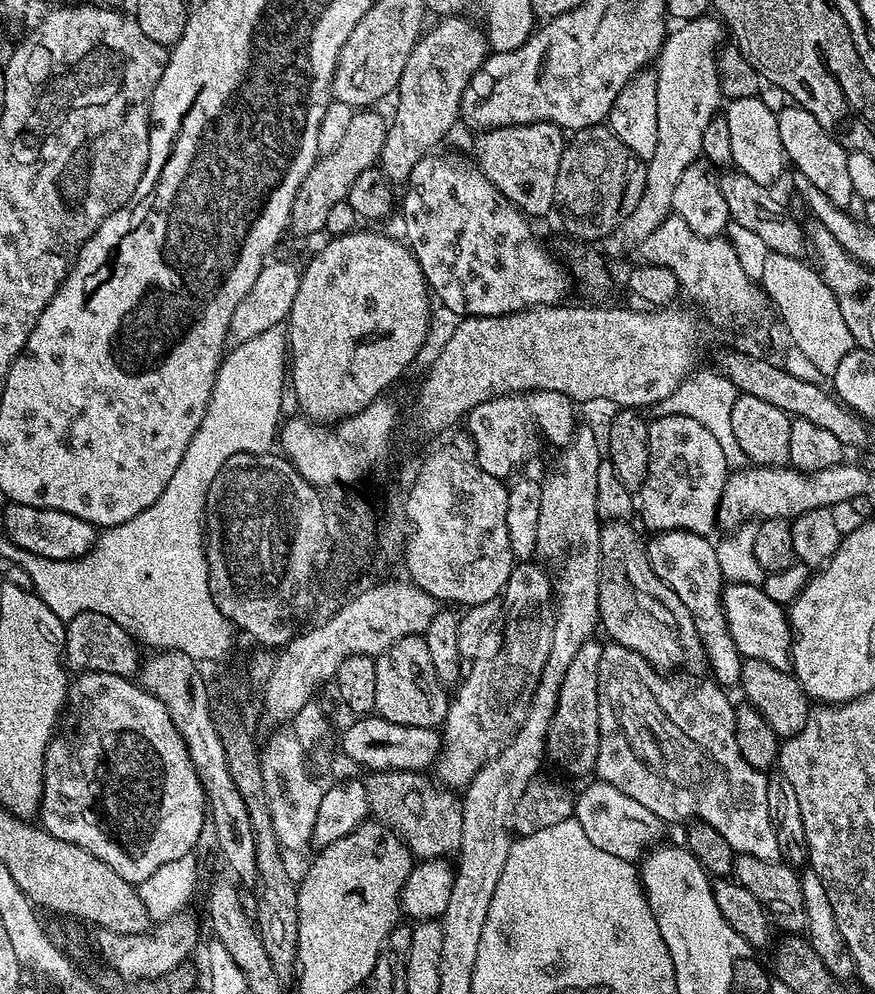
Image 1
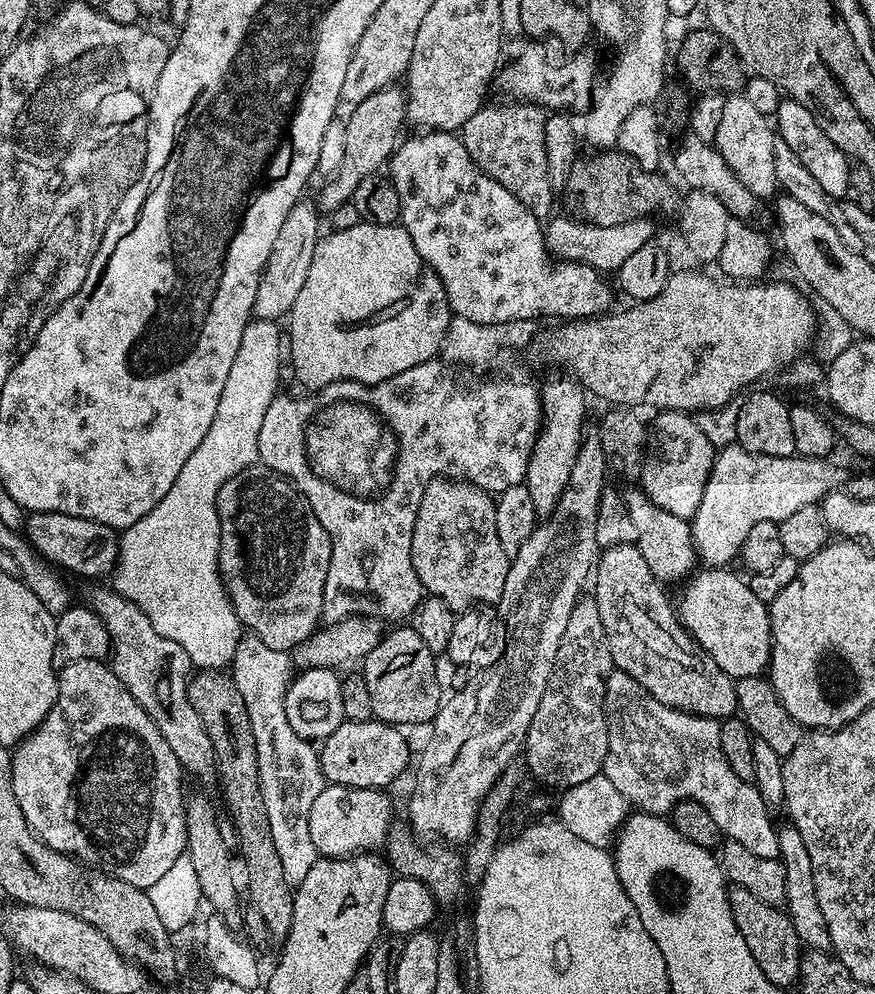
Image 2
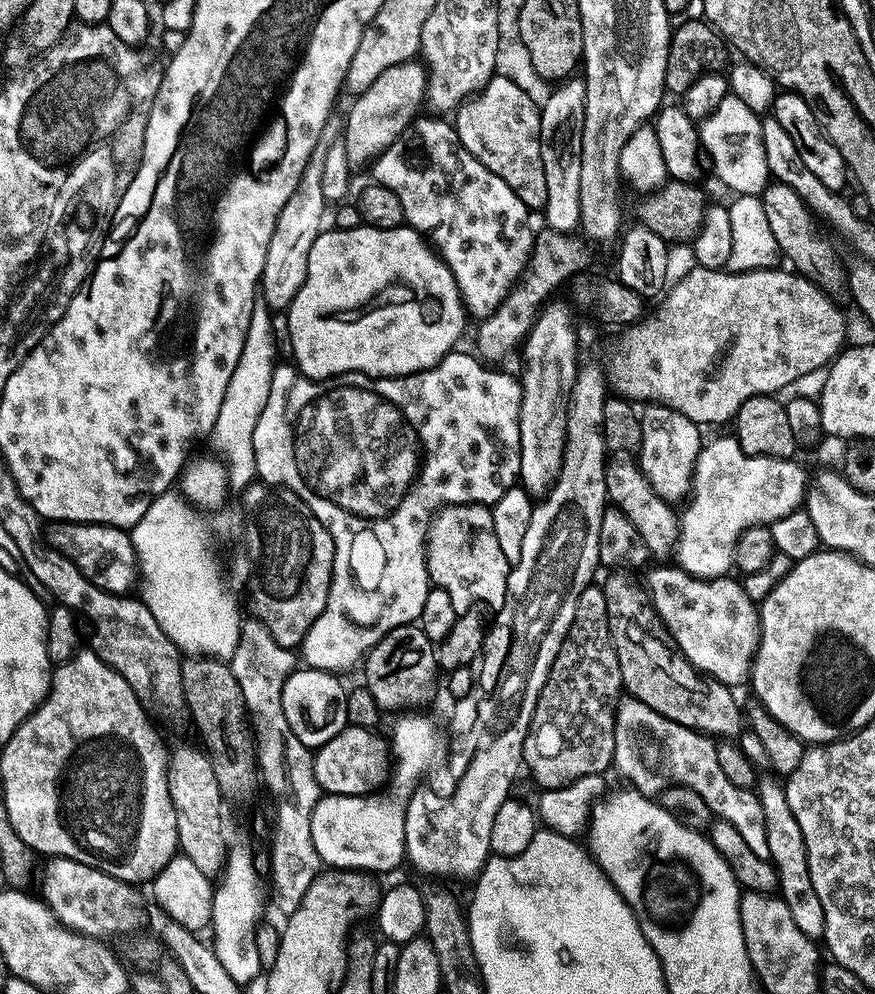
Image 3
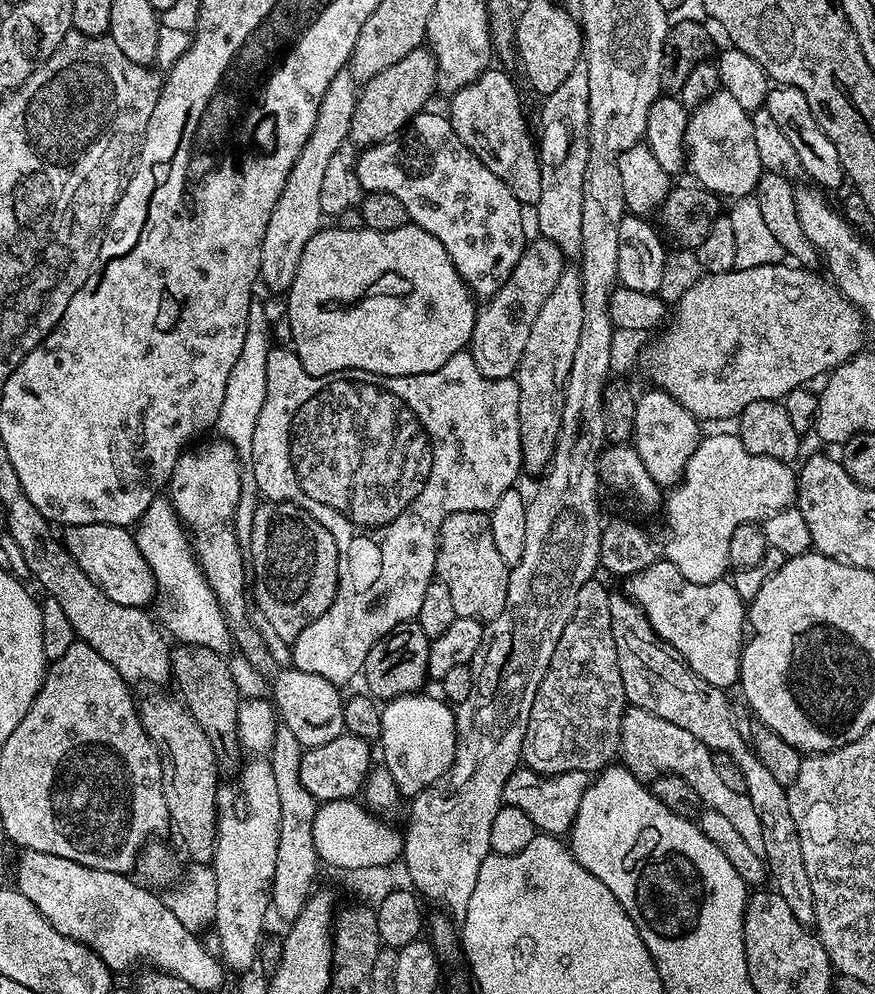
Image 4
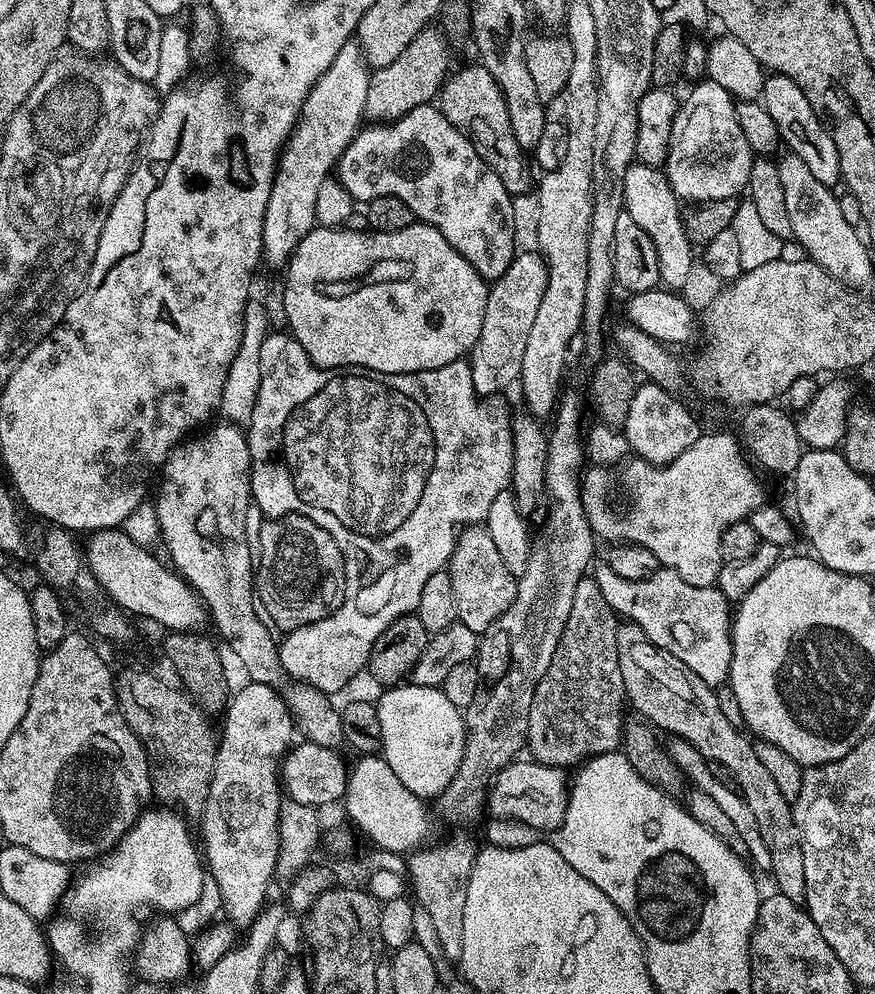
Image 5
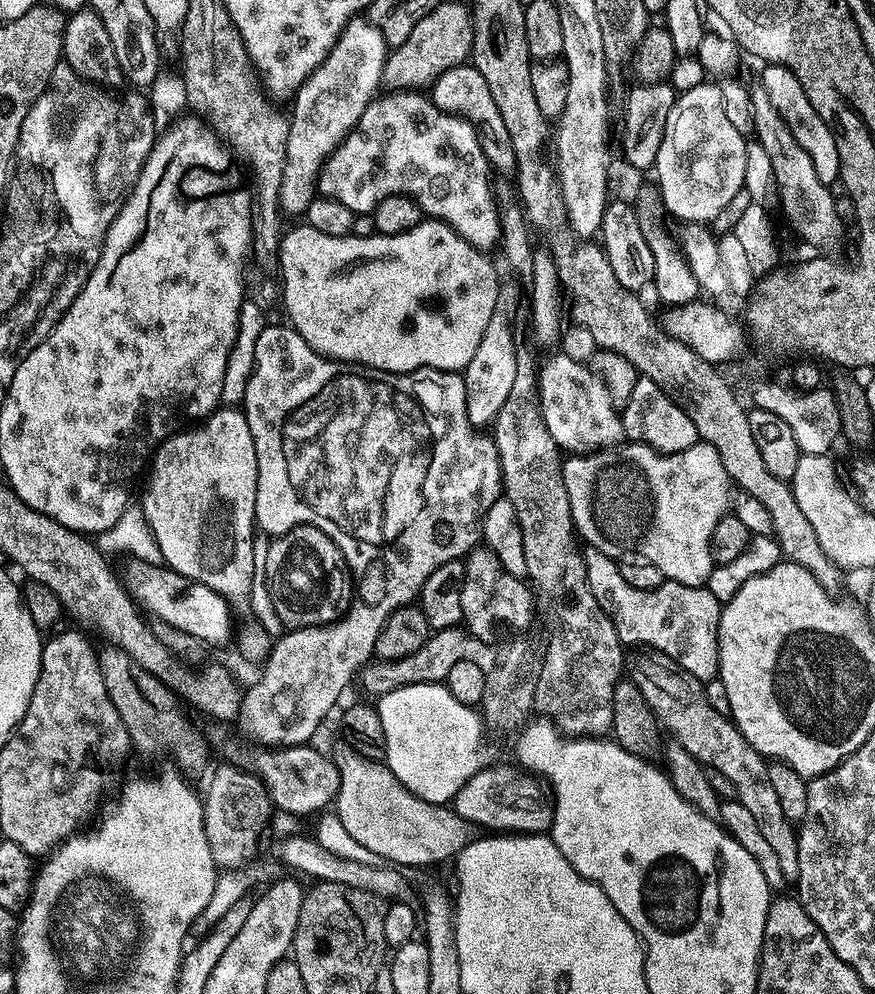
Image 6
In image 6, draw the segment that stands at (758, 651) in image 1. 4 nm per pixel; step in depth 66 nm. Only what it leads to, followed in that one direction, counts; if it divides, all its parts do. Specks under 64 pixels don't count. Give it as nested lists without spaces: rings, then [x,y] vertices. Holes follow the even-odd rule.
[[[585,547],[582,552],[586,566],[586,579],[590,594],[598,598],[598,606],[614,622],[614,630],[625,646],[640,643],[649,649],[666,654],[676,660],[694,678],[702,682],[717,679],[720,671],[718,658],[718,630],[720,629],[721,604],[707,586],[695,588],[665,580],[657,588],[634,590],[622,578],[620,565],[615,559],[597,548]]]

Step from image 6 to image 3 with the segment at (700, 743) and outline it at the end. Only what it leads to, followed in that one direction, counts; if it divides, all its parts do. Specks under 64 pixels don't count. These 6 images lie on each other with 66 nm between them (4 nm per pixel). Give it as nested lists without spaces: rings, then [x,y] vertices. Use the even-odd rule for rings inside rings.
[[[612,570],[608,581],[602,584],[606,594],[606,610],[608,611],[608,629],[612,635],[612,645],[616,648],[620,673],[624,679],[622,688],[627,695],[635,700],[646,702],[650,710],[673,720],[676,724],[692,728],[696,732],[703,732],[712,738],[736,738],[742,731],[742,708],[736,705],[736,696],[731,687],[717,680],[713,680],[699,672],[672,643],[666,635],[666,629],[660,621],[660,615],[652,604],[648,589],[631,576],[628,570]],[[761,779],[758,784],[760,805],[766,822],[766,842],[770,845],[768,859],[776,868],[776,887],[780,899],[786,902],[798,930],[802,930],[802,934],[816,942],[824,935],[826,914],[822,914],[822,902],[818,902],[818,893],[814,891],[814,886],[810,882],[806,838],[802,838],[798,818],[794,818],[794,810],[790,810],[786,802],[783,783],[779,779],[776,780]]]

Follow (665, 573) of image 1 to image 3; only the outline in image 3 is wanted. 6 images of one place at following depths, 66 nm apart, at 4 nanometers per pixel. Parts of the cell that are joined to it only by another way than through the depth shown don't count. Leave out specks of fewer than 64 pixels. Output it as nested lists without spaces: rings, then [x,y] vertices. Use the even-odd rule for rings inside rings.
[[[617,453],[605,463],[604,477],[611,507],[622,510],[630,518],[630,522],[634,522],[634,530],[642,534],[642,542],[648,548],[649,557],[671,557],[676,551],[676,542],[680,539],[680,516],[672,509],[675,507],[663,500],[654,486],[650,486],[637,461],[627,453]]]

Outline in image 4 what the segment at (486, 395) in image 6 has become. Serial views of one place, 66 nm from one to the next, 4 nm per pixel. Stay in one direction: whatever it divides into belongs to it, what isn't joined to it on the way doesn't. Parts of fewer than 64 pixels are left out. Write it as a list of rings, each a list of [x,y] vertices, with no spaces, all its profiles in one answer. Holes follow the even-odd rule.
[[[536,238],[524,249],[518,266],[510,274],[510,278],[479,309],[470,341],[470,351],[478,370],[491,380],[506,380],[520,366],[522,350],[526,350],[526,338],[530,338],[530,326],[534,326],[534,318],[538,318],[538,310],[546,298],[550,298],[550,290],[558,286],[558,278],[566,271],[564,264],[565,249],[552,240]]]

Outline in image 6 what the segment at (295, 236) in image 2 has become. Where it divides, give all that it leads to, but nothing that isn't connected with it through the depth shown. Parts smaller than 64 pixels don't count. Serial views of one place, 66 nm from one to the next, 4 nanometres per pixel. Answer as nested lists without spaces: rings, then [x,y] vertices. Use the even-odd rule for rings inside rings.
[[[367,18],[351,20],[342,30],[338,42],[330,54],[310,73],[308,81],[296,89],[296,105],[290,111],[289,140],[286,146],[285,169],[282,170],[282,182],[279,196],[279,211],[285,216],[303,217],[312,200],[318,196],[320,169],[324,167],[330,153],[348,137],[354,125],[362,118],[366,106],[375,100],[382,88],[384,79],[384,57],[390,49],[382,34]]]

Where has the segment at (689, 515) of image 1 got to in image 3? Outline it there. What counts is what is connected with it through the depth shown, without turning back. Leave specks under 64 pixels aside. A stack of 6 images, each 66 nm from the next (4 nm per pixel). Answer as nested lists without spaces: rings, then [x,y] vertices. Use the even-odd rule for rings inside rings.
[[[648,406],[645,409],[640,416],[642,442],[638,453],[638,467],[663,500],[683,501],[692,491],[692,476],[696,473],[696,463],[702,447],[701,425],[672,408]]]

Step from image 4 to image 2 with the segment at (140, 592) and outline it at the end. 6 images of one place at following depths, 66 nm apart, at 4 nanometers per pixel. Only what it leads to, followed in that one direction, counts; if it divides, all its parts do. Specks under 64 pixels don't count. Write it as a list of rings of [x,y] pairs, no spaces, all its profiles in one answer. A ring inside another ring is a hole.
[[[33,512],[25,519],[22,532],[28,535],[33,548],[31,551],[35,555],[44,557],[49,564],[65,573],[77,572],[80,576],[111,573],[120,554],[118,536],[113,529],[90,518],[78,518],[74,514]]]

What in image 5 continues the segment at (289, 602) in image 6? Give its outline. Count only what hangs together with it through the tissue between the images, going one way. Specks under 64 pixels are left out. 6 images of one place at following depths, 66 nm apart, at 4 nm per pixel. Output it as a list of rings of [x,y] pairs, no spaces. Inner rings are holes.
[[[305,516],[269,519],[260,528],[254,588],[261,609],[287,634],[302,626],[335,617],[346,590],[344,559],[330,534]]]

